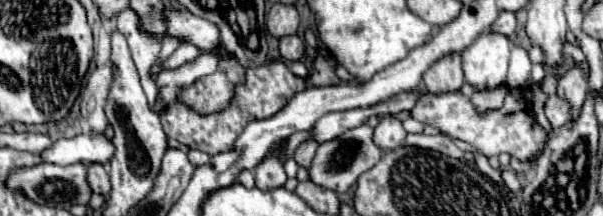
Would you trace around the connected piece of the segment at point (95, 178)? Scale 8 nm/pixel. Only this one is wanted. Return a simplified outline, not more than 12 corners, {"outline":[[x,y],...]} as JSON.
{"outline":[[89,166],[89,186],[109,198],[111,182],[105,166]]}

